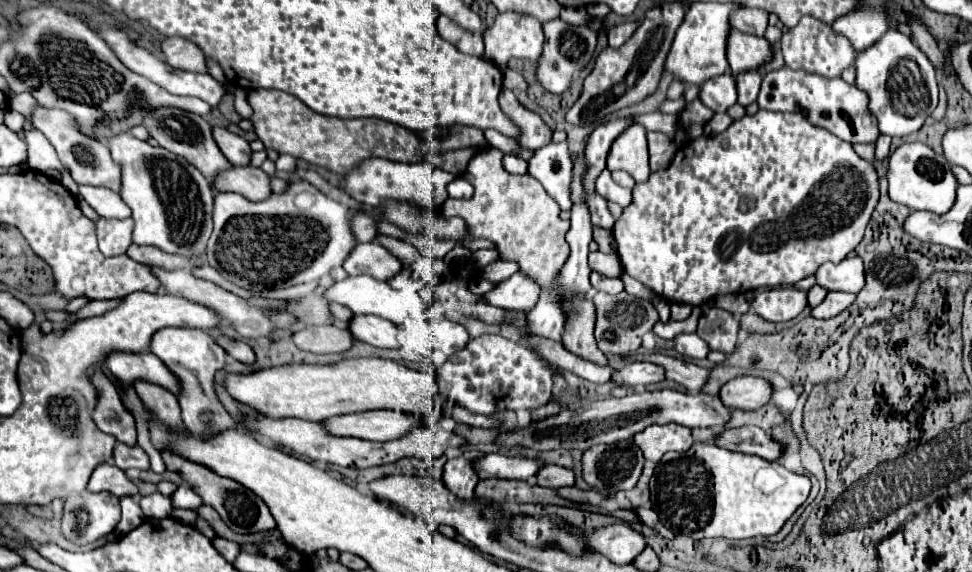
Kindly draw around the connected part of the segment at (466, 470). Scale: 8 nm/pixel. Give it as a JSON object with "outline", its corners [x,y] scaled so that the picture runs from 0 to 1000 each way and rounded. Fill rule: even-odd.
{"outline":[[[478,790],[474,801],[460,804],[456,818],[456,846],[464,853],[464,864],[480,878],[487,874],[488,857],[493,841],[491,827],[485,818],[487,801],[491,797],[495,797],[495,790]]]}

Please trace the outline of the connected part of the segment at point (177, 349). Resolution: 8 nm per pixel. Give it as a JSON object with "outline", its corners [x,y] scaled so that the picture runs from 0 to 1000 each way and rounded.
{"outline":[[[168,573],[159,580],[153,608],[159,622],[164,622],[172,643],[176,643],[184,664],[188,664],[188,692],[184,692],[186,703],[186,727],[190,748],[199,762],[217,762],[231,755],[236,748],[244,748],[242,734],[236,727],[236,720],[229,713],[229,706],[221,692],[219,678],[219,657],[223,647],[231,640],[231,612],[215,587],[215,580],[205,573]]]}

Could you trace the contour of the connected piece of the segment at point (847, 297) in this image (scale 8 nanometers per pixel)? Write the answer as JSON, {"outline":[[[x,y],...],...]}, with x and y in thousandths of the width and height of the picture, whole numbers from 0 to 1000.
{"outline":[[[853,510],[851,521],[843,535],[838,535],[834,542],[834,552],[838,552],[838,556],[855,556],[855,552],[867,545],[869,538],[873,538],[880,528],[880,521],[882,521],[880,514],[871,514],[871,510]]]}

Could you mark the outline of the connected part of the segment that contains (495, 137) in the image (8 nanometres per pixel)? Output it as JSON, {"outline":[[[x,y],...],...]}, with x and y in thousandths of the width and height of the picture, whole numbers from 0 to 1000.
{"outline":[[[503,224],[503,227],[499,227],[499,241],[509,255],[509,259],[513,259],[513,262],[517,262],[520,269],[524,269],[526,262],[526,241],[522,241],[522,238],[517,238],[517,234],[513,234],[511,227],[507,227],[507,224]]]}

